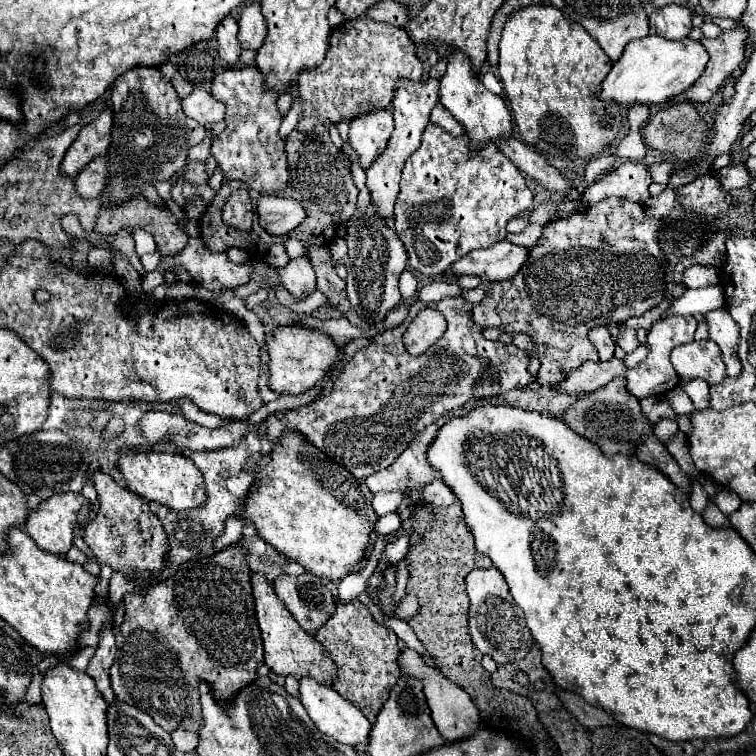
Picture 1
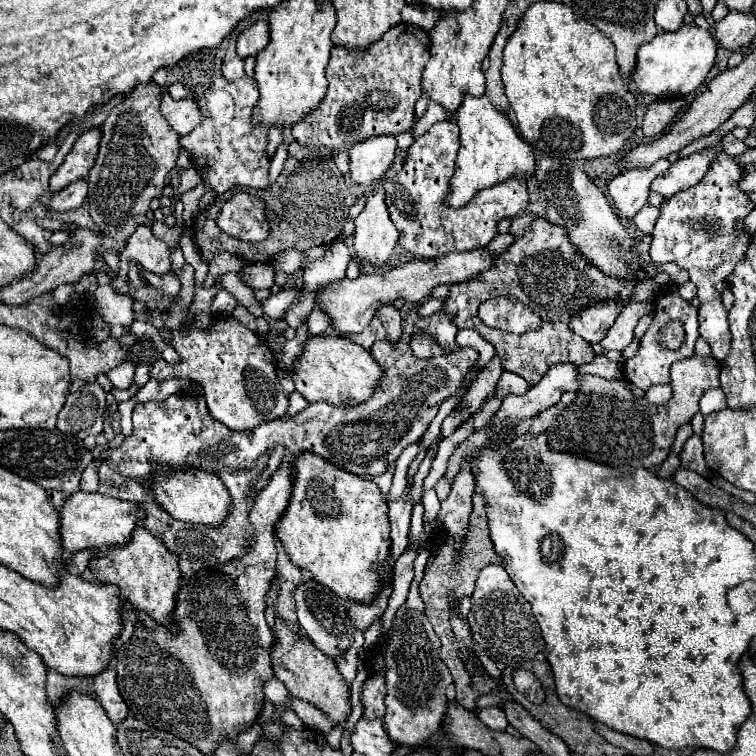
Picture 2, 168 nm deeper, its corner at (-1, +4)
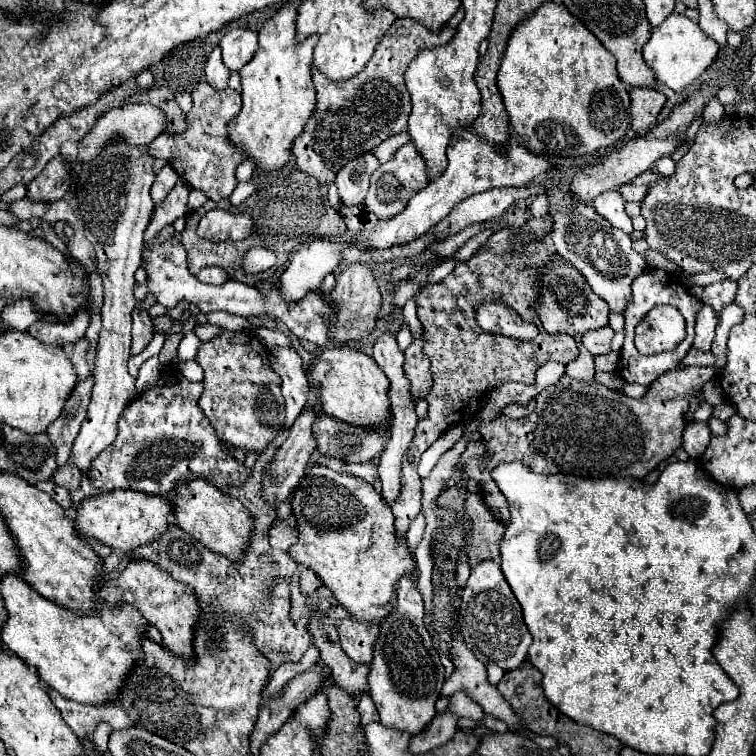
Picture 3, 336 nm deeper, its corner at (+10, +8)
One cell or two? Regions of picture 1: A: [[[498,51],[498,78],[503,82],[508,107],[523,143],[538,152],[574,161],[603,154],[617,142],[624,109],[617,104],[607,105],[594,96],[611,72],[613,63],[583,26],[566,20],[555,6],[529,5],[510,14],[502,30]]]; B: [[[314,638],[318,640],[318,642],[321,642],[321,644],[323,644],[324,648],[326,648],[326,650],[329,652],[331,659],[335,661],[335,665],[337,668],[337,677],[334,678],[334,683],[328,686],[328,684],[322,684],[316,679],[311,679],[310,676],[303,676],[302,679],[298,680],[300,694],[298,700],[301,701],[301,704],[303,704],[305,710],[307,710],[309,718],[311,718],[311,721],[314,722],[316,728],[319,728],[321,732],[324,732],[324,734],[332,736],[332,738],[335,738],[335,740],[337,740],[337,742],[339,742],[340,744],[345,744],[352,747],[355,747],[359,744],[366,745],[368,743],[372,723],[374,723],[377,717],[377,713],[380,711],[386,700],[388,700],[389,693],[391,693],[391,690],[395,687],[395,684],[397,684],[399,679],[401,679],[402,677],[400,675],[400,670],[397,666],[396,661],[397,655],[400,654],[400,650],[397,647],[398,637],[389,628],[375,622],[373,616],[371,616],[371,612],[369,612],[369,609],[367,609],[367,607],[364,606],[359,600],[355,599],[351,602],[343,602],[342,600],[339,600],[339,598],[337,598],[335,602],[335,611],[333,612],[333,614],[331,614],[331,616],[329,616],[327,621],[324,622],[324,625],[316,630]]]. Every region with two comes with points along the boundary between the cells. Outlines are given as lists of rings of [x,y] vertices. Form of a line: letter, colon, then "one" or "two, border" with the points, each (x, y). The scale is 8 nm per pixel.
A: one
B: two, border (332, 685), (354, 703), (371, 723)

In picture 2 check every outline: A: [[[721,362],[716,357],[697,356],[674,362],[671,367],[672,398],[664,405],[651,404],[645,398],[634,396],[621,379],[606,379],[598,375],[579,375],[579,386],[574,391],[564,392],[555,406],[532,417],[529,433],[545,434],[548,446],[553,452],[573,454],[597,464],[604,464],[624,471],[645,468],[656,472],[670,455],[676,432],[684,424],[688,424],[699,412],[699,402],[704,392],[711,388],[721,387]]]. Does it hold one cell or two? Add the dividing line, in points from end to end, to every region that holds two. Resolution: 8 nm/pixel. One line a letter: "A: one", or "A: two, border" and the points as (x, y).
A: one

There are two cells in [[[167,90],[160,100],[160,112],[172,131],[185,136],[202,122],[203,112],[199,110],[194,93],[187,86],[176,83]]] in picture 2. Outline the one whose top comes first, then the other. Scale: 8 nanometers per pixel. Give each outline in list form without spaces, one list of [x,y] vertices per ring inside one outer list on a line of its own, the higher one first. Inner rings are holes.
[[[180,83],[170,85],[167,90],[167,94],[170,94],[172,99],[182,100],[194,98],[194,93],[187,86]]]
[[[163,93],[160,100],[160,112],[170,129],[179,136],[194,130],[203,119],[203,112],[199,110],[195,98],[176,100],[167,93]]]

